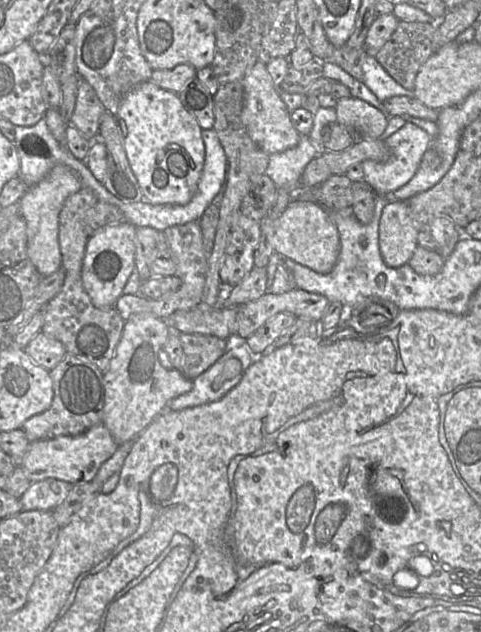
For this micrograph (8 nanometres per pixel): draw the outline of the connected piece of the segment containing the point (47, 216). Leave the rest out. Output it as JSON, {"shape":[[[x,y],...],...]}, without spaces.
{"shape":[[[57,164],[41,181],[30,187],[17,203],[26,223],[28,257],[43,277],[48,277],[61,268],[59,214],[65,200],[81,188],[77,175],[67,166]]]}

